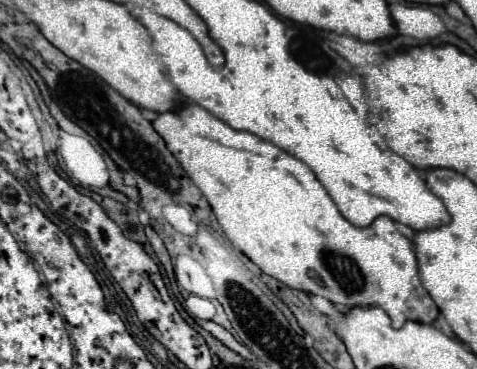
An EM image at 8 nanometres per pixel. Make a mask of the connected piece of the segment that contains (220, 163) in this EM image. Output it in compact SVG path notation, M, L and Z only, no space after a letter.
M187 102L179 112L159 114L153 128L165 138L167 148L209 200L213 214L231 244L253 260L265 274L277 278L289 288L323 296L347 310L355 306L379 306L389 314L395 328L401 328L407 320L433 324L439 318L437 304L419 280L413 242L397 230L389 216L377 218L367 228L353 226L339 214L331 196L307 164L255 134L229 128L197 104Z

